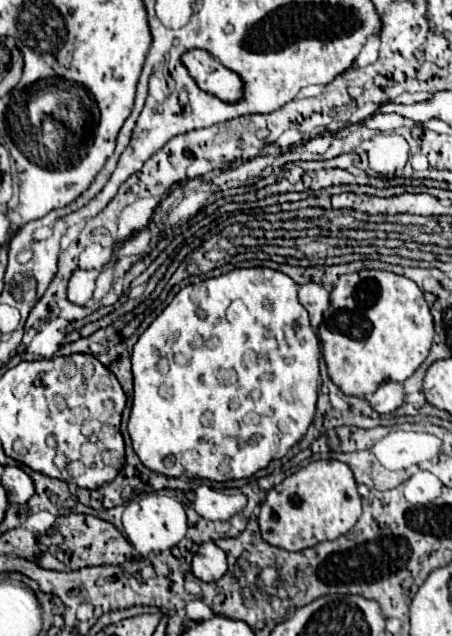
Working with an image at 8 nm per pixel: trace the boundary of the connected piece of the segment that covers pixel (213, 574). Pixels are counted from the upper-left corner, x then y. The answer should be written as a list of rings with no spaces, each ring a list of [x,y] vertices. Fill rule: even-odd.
[[[213,542],[201,544],[193,556],[191,572],[203,582],[217,582],[227,572],[227,556]]]

